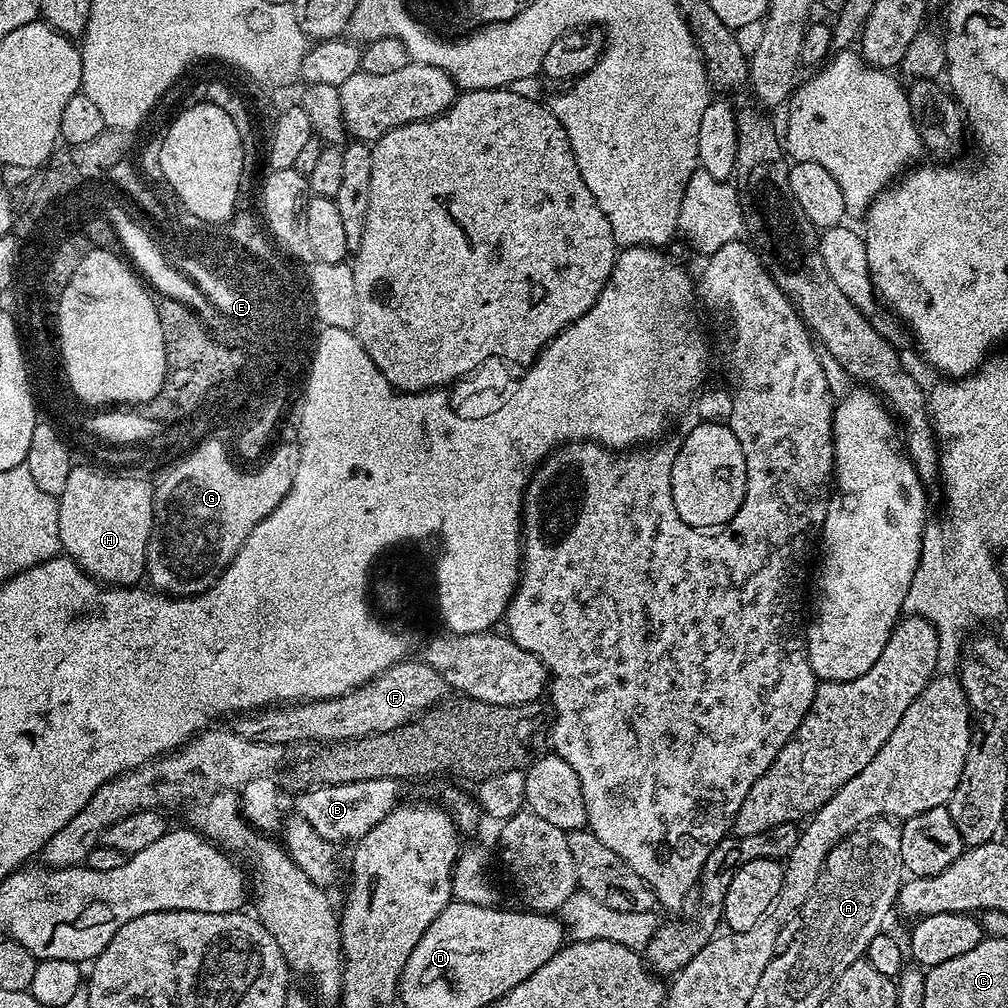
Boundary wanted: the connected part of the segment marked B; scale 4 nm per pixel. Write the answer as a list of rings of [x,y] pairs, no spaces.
[[[367,780],[366,782],[346,782],[345,784],[321,784],[313,786],[295,797],[296,813],[299,819],[310,822],[322,838],[332,844],[343,845],[343,840],[361,840],[386,814],[396,808],[401,785],[394,780]]]

